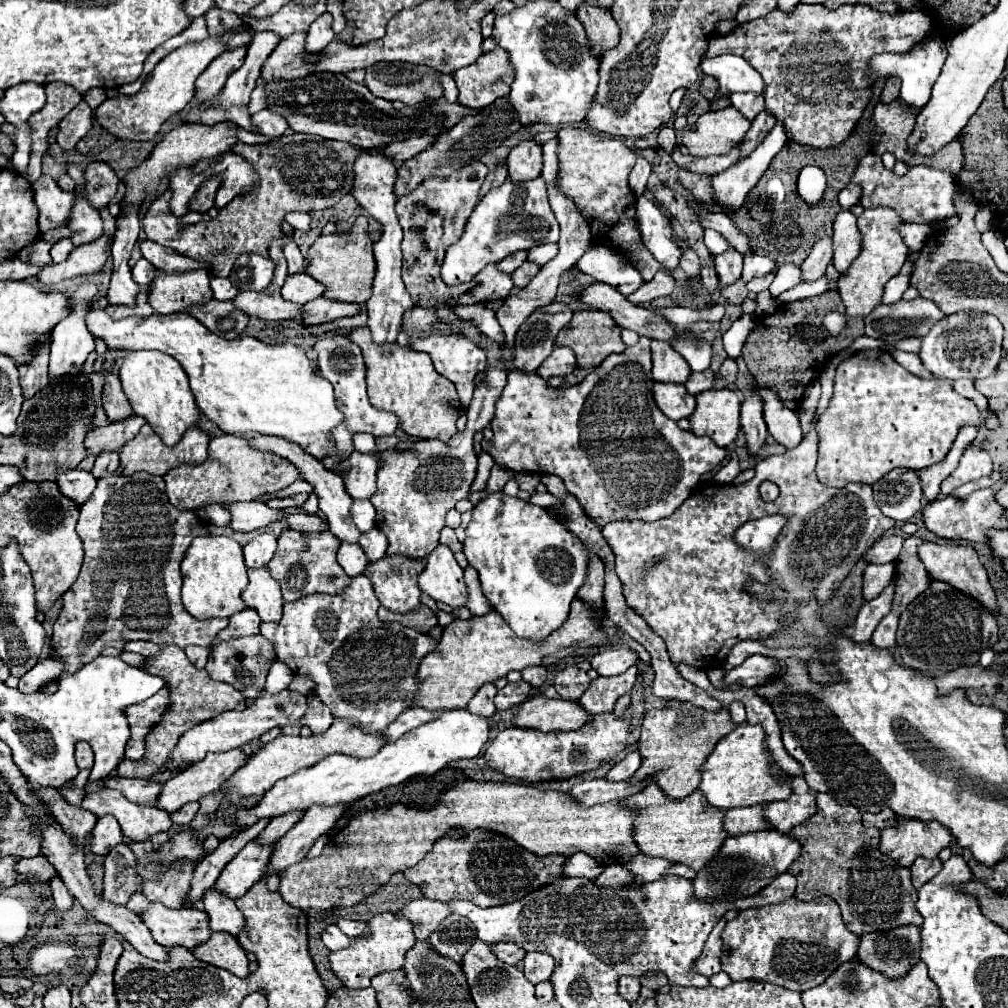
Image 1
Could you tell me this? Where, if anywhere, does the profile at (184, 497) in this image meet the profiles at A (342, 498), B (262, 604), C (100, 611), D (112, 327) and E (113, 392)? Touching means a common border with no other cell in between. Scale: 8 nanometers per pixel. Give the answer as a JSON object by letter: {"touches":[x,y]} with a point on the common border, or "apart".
{"A":{"touches":[277,455]},"B":"apart","C":{"touches":[170,501]},"D":{"touches":[235,434]},"E":"apart"}

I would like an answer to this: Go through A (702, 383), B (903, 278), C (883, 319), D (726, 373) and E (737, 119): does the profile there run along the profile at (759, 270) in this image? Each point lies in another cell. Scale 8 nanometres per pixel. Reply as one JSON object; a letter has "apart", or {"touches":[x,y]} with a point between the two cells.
{"A":"apart","B":"apart","C":"apart","D":"apart","E":"apart"}

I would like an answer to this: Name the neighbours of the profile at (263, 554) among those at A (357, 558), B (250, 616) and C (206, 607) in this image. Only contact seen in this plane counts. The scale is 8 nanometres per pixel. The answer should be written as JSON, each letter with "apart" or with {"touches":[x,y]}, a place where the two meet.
{"A":"apart","B":"apart","C":{"touches":[243,558]}}

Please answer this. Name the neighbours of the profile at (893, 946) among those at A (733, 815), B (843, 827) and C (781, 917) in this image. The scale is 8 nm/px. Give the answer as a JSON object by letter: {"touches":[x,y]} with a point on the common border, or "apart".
{"A":"apart","B":{"touches":[890,928]},"C":{"touches":[857,948]}}

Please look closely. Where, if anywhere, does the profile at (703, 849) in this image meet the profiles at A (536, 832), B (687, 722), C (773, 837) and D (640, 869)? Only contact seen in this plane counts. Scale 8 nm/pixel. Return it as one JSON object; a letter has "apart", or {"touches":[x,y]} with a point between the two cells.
{"A":{"touches":[633,823]},"B":{"touches":[671,796]},"C":{"touches":[715,854]},"D":{"touches":[658,857]}}

